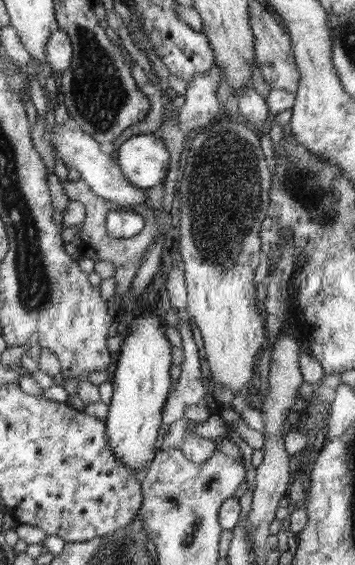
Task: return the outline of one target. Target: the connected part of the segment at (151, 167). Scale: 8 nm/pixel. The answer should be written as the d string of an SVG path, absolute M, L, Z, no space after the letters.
M157 134L132 136L118 150L122 174L132 186L149 189L165 182L170 155Z

